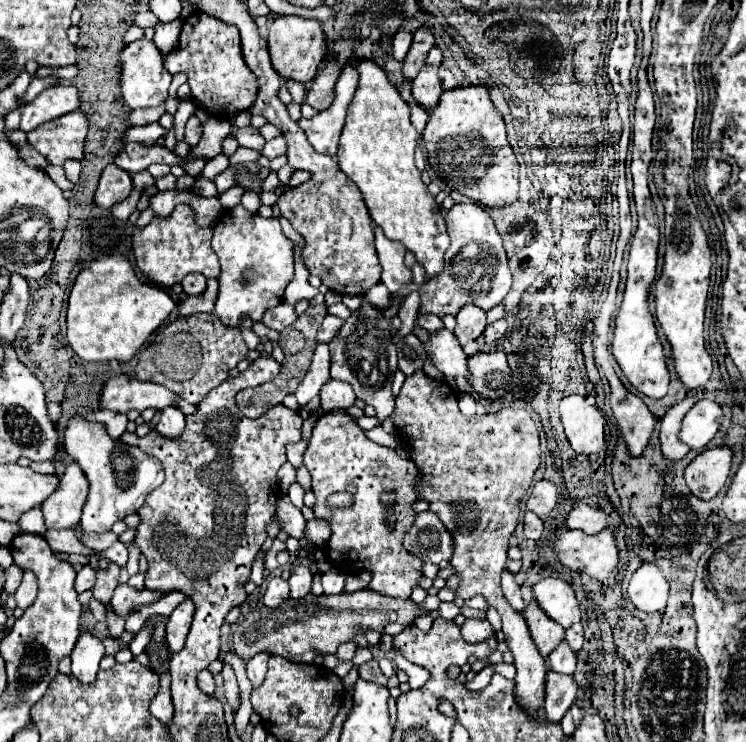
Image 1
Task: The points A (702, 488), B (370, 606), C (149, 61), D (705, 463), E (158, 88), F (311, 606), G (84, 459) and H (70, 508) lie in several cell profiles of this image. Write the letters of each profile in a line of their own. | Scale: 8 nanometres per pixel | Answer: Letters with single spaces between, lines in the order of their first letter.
A D
B F
C E
G
H

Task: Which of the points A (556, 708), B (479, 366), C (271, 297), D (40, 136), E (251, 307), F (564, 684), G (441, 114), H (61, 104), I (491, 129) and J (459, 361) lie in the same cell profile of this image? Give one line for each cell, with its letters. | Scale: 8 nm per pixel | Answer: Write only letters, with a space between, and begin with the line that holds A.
A F
B
C E
D
G I
H
J

